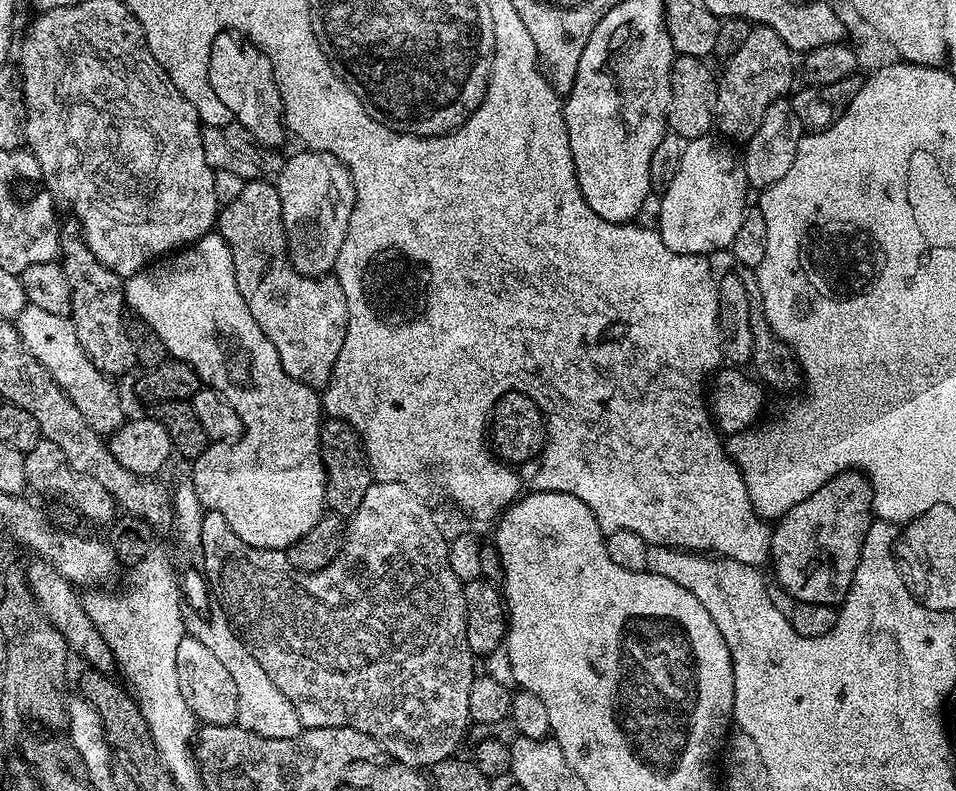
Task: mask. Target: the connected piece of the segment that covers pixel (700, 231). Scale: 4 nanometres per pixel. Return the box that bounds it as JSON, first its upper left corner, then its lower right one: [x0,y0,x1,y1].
[656,134,750,256]

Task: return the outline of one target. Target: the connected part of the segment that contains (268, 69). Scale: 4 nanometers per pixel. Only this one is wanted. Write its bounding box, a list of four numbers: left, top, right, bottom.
[208,30,285,150]

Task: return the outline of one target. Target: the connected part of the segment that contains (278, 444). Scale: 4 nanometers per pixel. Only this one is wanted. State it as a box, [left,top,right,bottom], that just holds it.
[124,234,326,549]

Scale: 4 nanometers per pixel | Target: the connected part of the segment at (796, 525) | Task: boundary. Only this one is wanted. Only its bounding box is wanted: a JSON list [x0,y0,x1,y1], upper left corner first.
[770,470,873,605]

